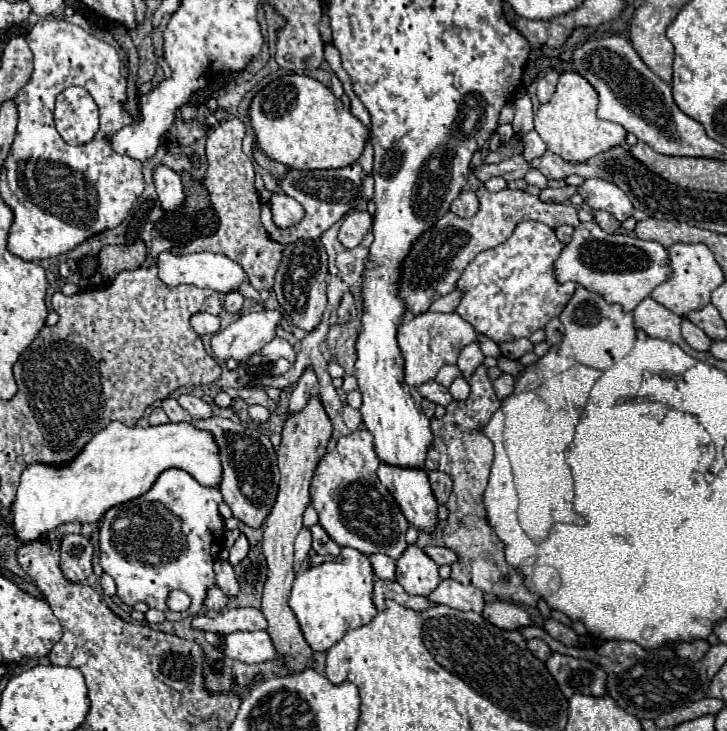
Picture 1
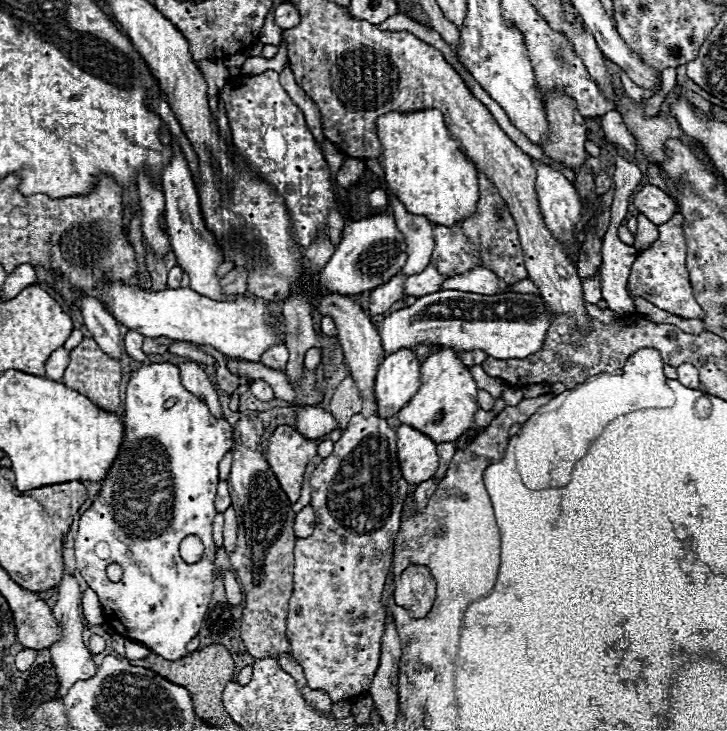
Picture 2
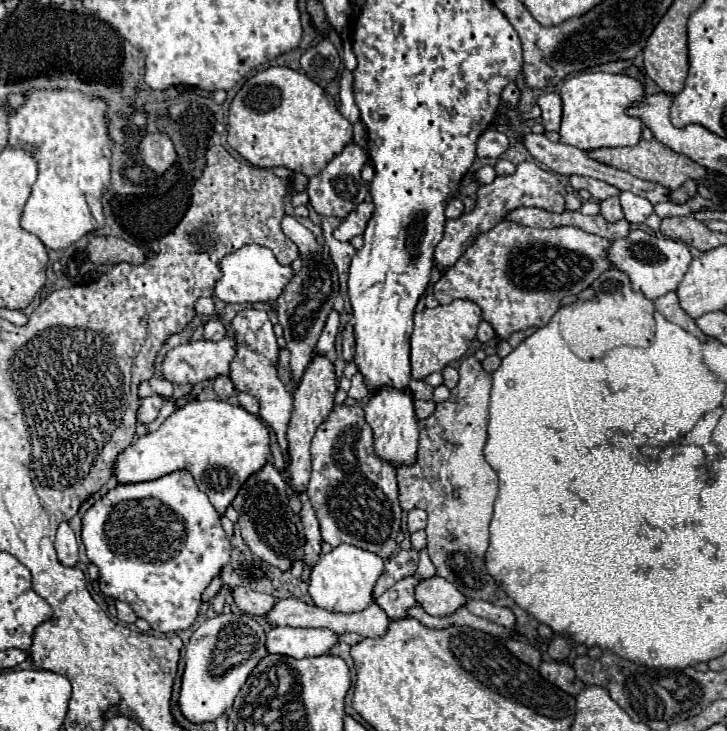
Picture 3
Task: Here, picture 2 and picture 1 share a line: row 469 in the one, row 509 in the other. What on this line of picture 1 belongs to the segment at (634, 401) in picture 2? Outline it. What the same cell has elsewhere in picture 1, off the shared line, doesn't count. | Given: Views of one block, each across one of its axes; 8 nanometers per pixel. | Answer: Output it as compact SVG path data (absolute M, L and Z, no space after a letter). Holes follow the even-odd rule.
M532 364L520 373L513 393L506 400L502 400L498 409L504 412L502 446L506 448L512 464L512 482L514 488L518 488L516 498L520 496L520 506L519 499L516 506L516 520L536 544L544 542L550 536L552 526L558 522L586 524L586 520L572 510L574 486L572 472L564 460L564 450L574 440L574 428L578 424L578 418L582 416L590 390L600 376L600 370L576 364L562 374L539 382L536 366Z

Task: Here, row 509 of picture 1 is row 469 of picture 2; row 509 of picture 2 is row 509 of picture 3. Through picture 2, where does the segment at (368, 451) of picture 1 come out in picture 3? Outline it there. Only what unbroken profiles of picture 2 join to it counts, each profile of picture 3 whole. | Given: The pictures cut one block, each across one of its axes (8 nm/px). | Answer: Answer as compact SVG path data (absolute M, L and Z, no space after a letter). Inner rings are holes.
M338 406L330 412L326 422L316 430L312 440L312 472L308 486L310 504L318 516L322 542L328 542L332 548L340 544L352 544L356 548L378 554L386 560L396 552L396 536L402 526L402 508L398 504L398 482L396 470L382 462L372 450L372 430L364 420L364 410L360 406Z

